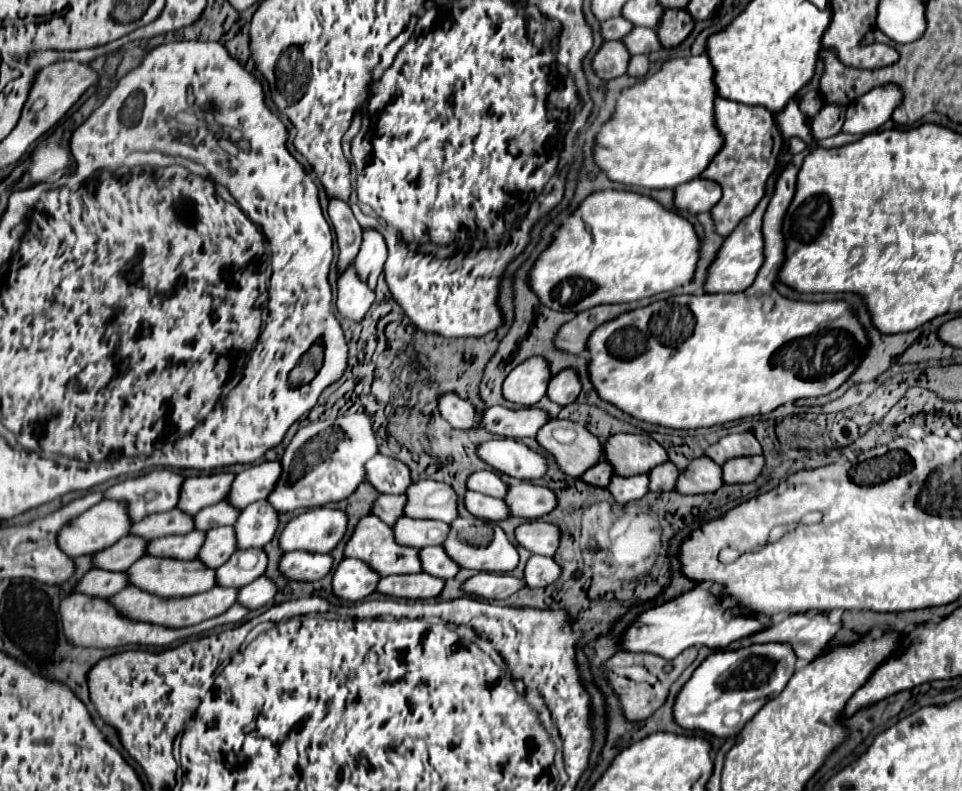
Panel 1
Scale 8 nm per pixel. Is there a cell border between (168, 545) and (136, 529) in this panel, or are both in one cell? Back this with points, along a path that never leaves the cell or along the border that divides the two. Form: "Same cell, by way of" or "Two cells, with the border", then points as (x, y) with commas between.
Two cells, with the border (148, 541), (156, 540), (162, 538), (163, 536), (187, 535), (194, 529)

